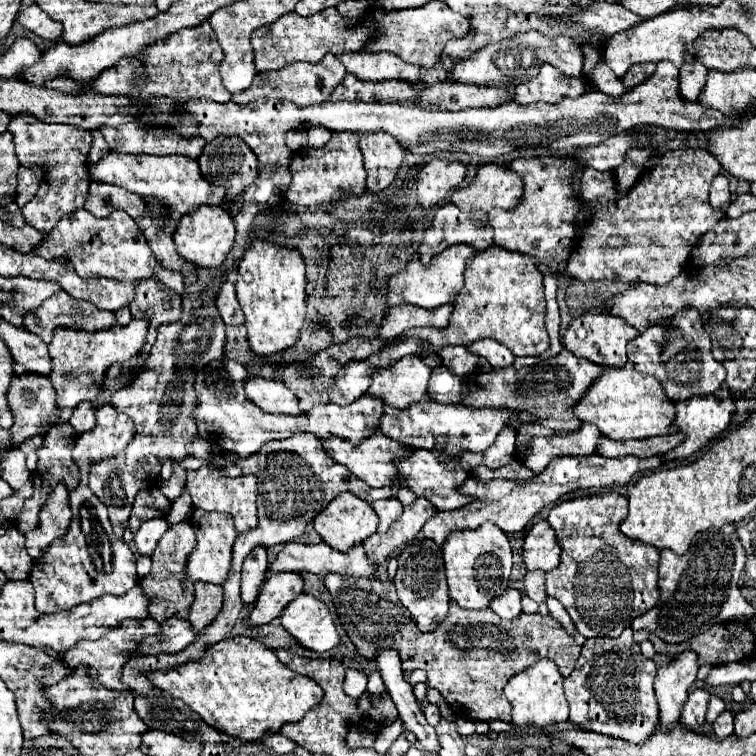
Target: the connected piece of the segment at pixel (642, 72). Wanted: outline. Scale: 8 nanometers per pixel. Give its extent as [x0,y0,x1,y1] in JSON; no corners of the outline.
[623,64,655,90]

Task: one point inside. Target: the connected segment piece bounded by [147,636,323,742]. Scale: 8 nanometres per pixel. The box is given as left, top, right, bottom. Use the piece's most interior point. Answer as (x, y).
(240, 687)

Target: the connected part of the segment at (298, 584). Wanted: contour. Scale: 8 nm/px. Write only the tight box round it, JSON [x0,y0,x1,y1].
[249,572,303,626]

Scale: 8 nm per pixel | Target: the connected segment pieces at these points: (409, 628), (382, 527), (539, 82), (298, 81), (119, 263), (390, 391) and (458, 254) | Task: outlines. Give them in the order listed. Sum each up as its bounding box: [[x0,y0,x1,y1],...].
[[323,574,581,722],[371,498,403,534],[515,64,585,104],[233,54,345,104],[35,210,157,282],[369,356,431,410],[385,244,475,314]]

